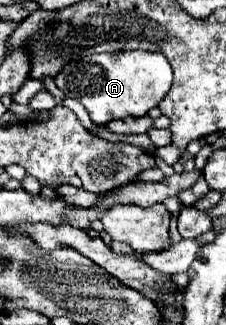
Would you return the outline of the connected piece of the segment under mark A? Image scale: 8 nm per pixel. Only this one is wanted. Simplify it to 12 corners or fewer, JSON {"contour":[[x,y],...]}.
{"contour":[[161,52],[91,54],[55,84],[95,124],[145,116],[169,92]]}

